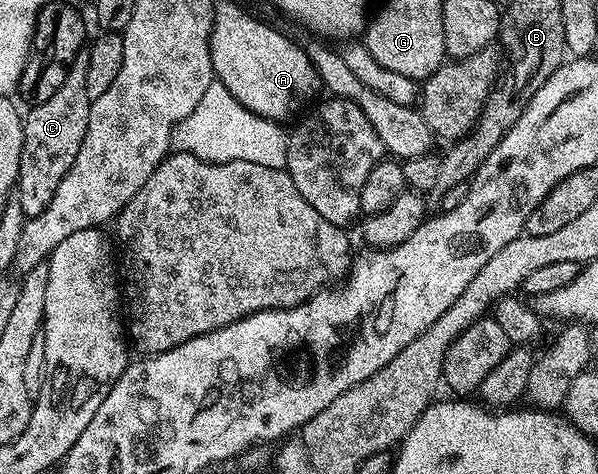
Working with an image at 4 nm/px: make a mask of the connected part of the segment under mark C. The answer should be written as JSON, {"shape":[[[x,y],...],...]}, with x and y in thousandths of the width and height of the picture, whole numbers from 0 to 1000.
{"shape":[[[139,110],[117,133],[107,177],[100,177],[80,211],[55,217],[50,234],[42,234],[37,259],[40,304],[33,321],[27,414],[45,460],[67,456],[67,447],[87,430],[87,414],[94,414],[100,380],[107,380],[114,354],[120,354],[120,338],[127,338],[127,321],[134,321],[134,304],[140,304],[152,213],[147,203],[147,112]]]}

